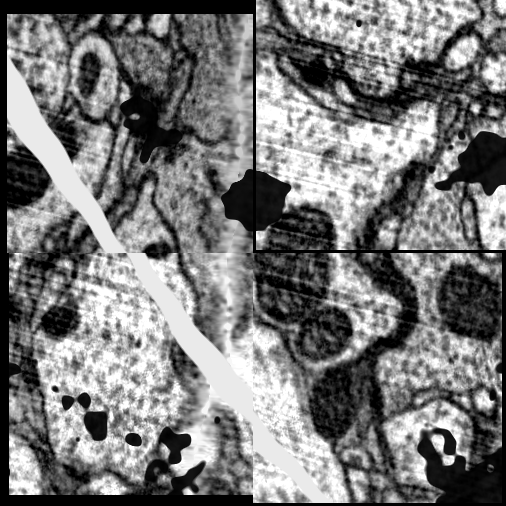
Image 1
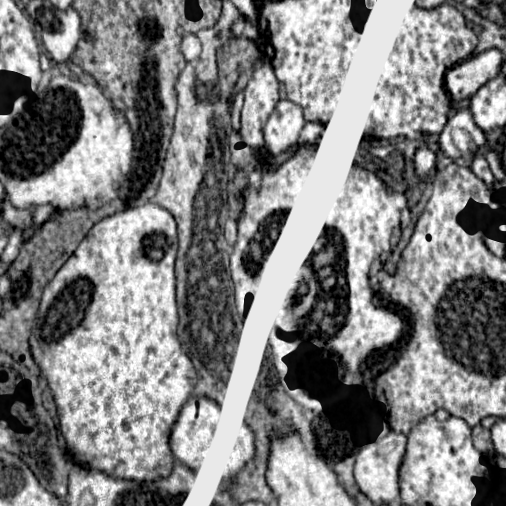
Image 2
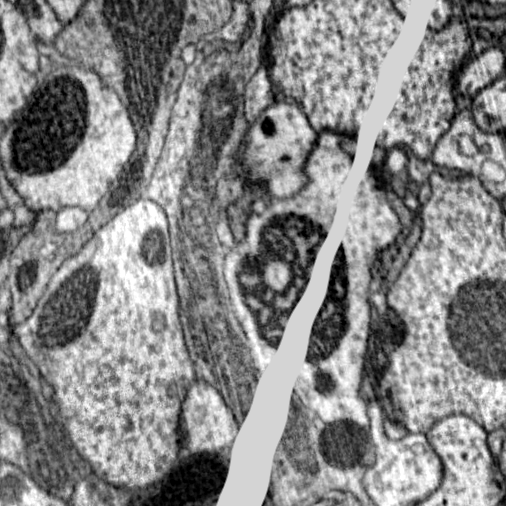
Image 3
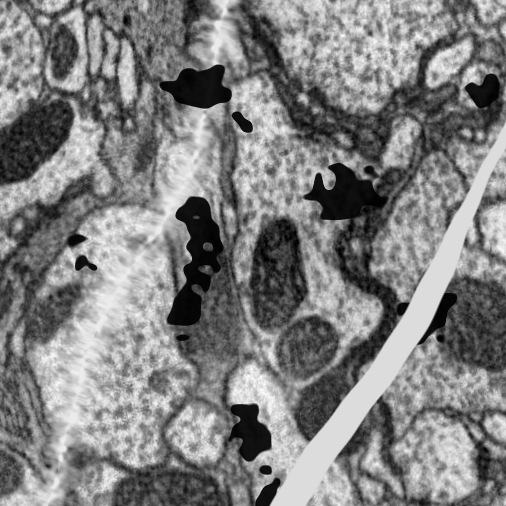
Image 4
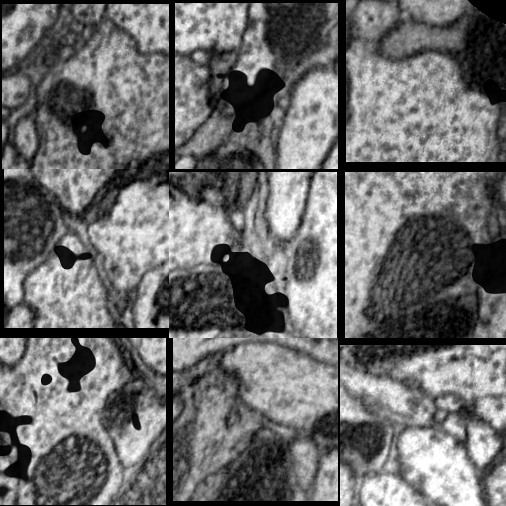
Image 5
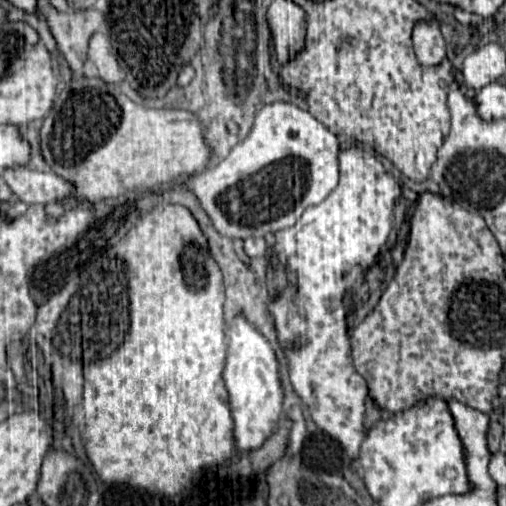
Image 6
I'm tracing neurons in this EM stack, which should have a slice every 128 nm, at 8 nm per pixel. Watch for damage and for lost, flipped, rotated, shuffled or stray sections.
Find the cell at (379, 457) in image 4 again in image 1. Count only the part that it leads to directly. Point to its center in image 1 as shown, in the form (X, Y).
(357, 455)

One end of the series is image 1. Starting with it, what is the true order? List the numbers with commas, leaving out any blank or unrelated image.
1, 4, 2, 3, 6, 5

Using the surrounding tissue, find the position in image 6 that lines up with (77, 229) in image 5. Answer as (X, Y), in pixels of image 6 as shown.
(421, 190)

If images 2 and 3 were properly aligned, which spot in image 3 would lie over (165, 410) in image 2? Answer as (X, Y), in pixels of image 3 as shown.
(157, 407)

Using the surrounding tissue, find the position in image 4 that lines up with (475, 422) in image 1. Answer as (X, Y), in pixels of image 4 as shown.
(477, 438)

